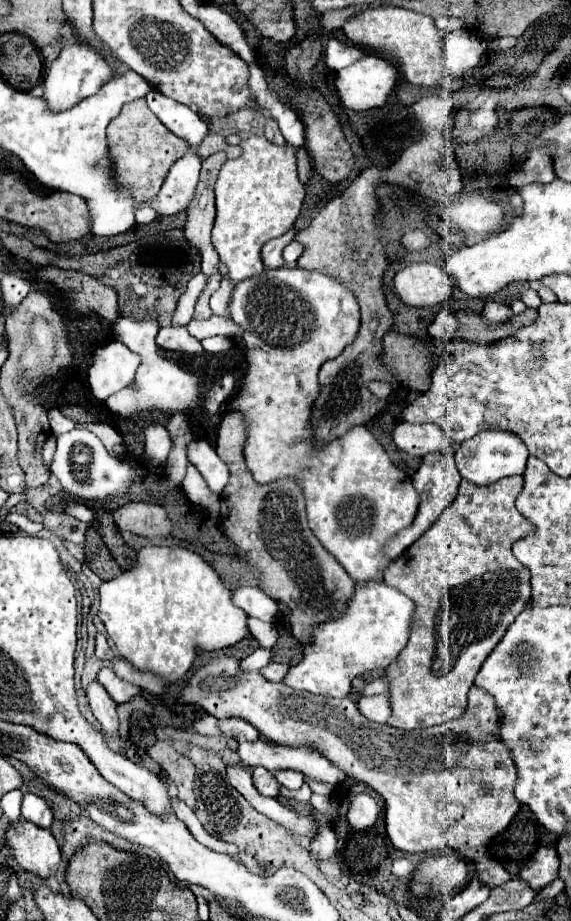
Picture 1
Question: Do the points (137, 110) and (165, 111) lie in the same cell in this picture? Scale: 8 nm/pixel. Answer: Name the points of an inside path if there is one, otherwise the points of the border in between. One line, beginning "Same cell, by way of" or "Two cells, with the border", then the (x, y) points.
Two cells, with the border (145, 98), (152, 113), (168, 127), (169, 132), (175, 133), (178, 137), (188, 141), (190, 149)

